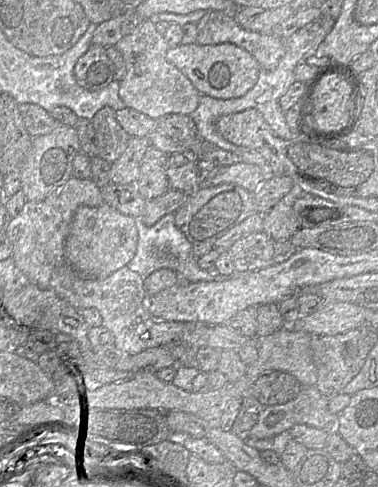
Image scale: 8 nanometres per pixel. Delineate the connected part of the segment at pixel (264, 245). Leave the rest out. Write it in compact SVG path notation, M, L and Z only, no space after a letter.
M254 232L237 240L229 249L236 272L253 271L287 261L298 248L290 239L276 241L265 232Z

